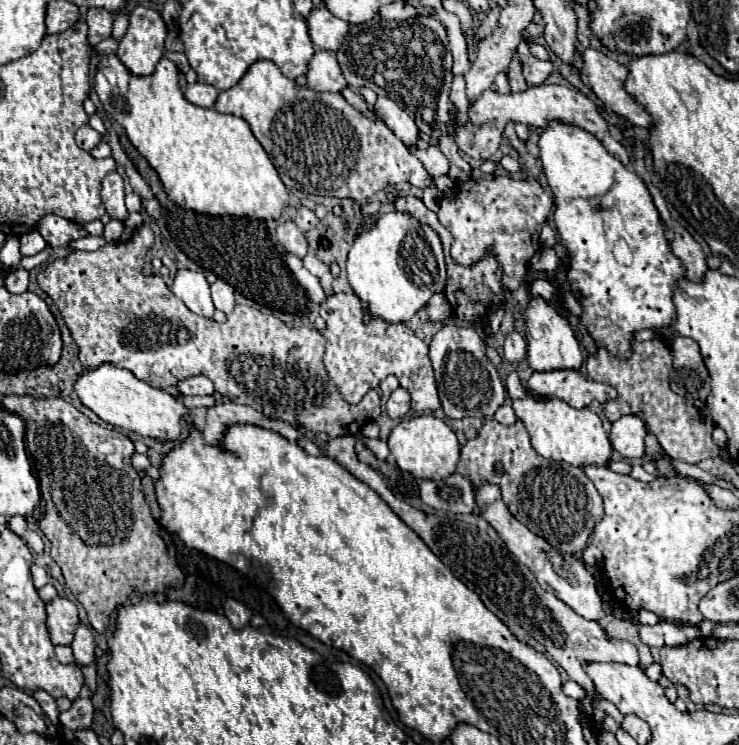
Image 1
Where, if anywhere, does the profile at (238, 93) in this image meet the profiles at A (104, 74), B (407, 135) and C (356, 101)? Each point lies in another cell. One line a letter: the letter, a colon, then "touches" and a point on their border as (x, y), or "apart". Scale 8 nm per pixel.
A: touches (259, 143)
B: touches (395, 135)
C: touches (356, 108)

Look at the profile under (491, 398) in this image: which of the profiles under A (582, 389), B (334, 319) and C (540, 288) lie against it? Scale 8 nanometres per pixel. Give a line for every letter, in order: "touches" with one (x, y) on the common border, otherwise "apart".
A: apart
B: touches (434, 374)
C: apart

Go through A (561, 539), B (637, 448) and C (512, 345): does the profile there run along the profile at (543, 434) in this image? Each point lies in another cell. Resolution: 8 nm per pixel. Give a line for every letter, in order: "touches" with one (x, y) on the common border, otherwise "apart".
A: touches (539, 453)
B: touches (610, 443)
C: apart

